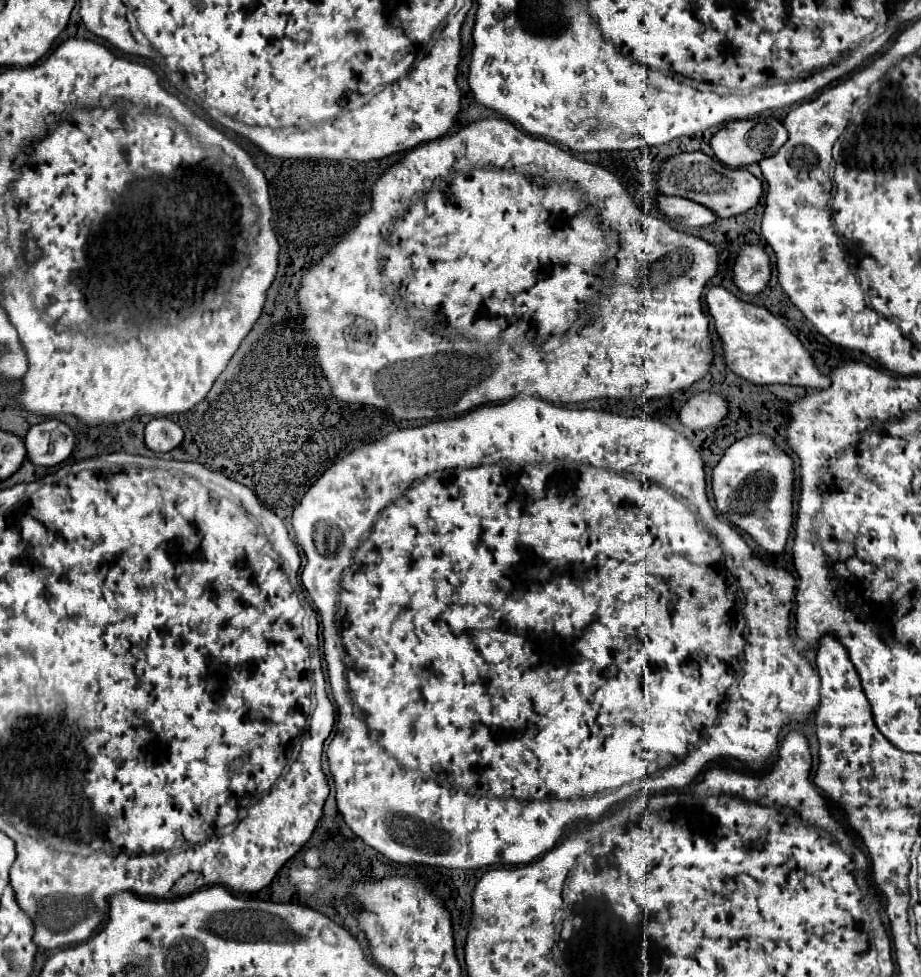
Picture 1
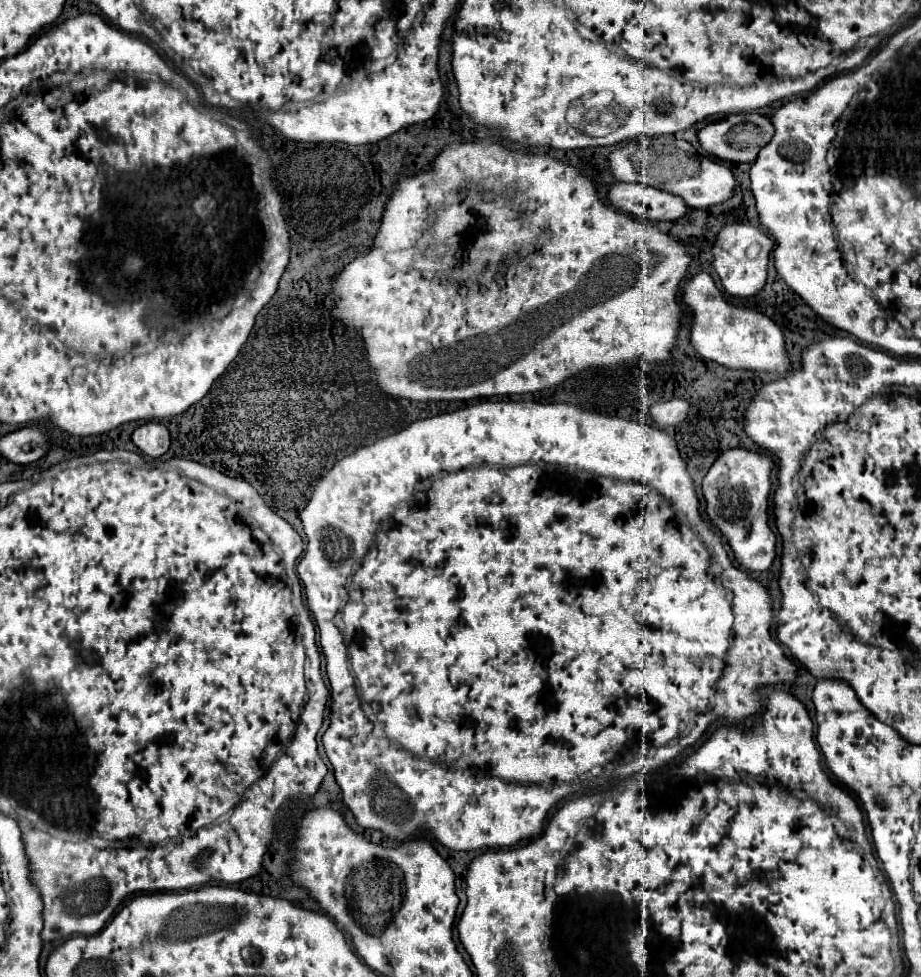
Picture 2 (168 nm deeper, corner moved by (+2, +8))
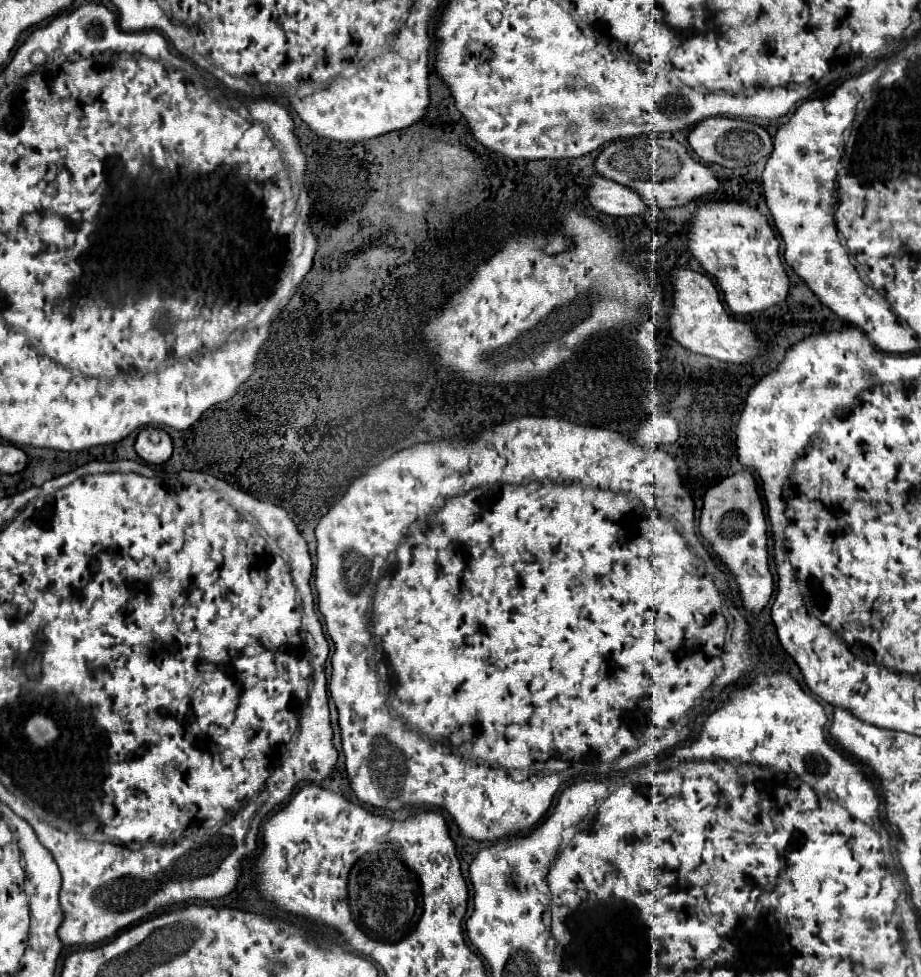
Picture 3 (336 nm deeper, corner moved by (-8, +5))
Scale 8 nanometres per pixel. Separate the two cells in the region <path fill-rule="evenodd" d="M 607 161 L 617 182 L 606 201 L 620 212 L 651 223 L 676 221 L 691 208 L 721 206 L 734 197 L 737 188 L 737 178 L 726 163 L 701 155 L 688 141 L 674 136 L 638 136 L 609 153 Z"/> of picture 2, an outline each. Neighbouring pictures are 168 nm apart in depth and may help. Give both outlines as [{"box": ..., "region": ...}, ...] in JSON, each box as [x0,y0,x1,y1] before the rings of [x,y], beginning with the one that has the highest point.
[{"box":[607,136,737,210],"region":[[[638,136],[609,153],[607,161],[617,182],[640,183],[669,191],[697,210],[725,204],[734,197],[737,188],[737,178],[726,163],[701,155],[688,141],[674,136]]]},{"box":[605,182,691,223],"region":[[[615,182],[605,199],[620,212],[651,223],[676,221],[691,211],[679,195],[640,183]]]}]

